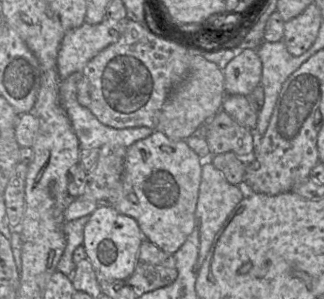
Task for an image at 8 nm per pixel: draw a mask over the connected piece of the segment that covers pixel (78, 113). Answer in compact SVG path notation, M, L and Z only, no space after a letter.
M74 72L61 80L59 97L78 137L81 150L100 149L106 144L128 148L153 134L154 130L148 127L116 129L102 124L87 107L80 105L77 101L77 82L80 79L80 73Z

